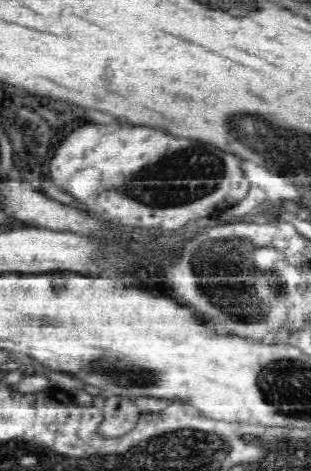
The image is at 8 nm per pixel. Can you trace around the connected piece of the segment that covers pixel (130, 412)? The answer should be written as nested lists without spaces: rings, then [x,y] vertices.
[[[107,396],[104,407],[104,419],[100,424],[100,434],[104,438],[117,438],[133,430],[142,413],[131,398]]]

